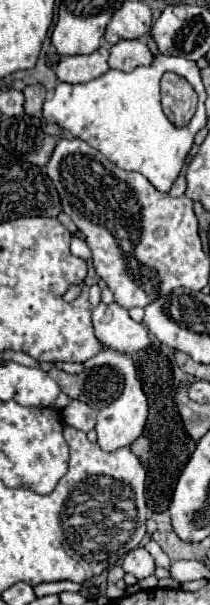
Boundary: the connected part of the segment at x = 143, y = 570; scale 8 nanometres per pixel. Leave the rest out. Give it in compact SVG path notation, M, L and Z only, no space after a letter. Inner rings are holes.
M137 547L137 549L129 551L125 555L121 567L125 569L125 573L135 575L137 579L145 579L149 575L155 575L155 561L143 547Z

